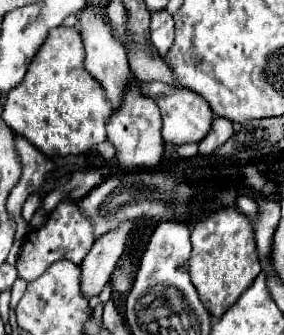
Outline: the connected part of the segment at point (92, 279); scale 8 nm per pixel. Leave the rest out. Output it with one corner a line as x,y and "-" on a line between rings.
124,221
116,229
104,233
94,243
94,249
84,257
80,267
82,267
82,291
86,293
86,297
98,295
102,287
108,283
114,267
124,255
132,225
134,225
132,221

